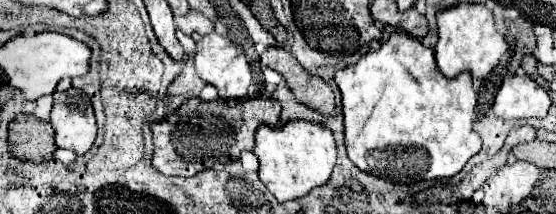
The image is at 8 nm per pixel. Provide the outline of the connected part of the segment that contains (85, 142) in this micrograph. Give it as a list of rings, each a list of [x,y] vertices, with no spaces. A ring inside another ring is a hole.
[[[79,89],[55,91],[55,105],[51,111],[51,125],[55,129],[55,143],[61,149],[73,149],[77,155],[87,153],[97,137],[95,115],[89,95]]]

